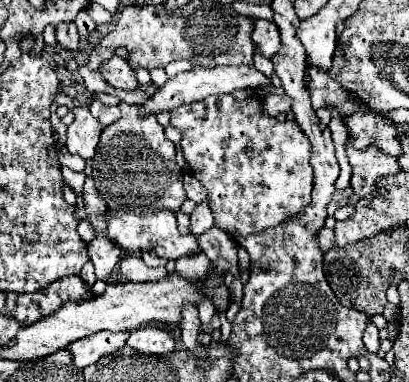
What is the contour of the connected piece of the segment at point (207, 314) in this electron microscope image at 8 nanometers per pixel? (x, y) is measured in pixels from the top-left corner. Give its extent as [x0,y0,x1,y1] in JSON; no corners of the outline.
[198,300,215,325]

